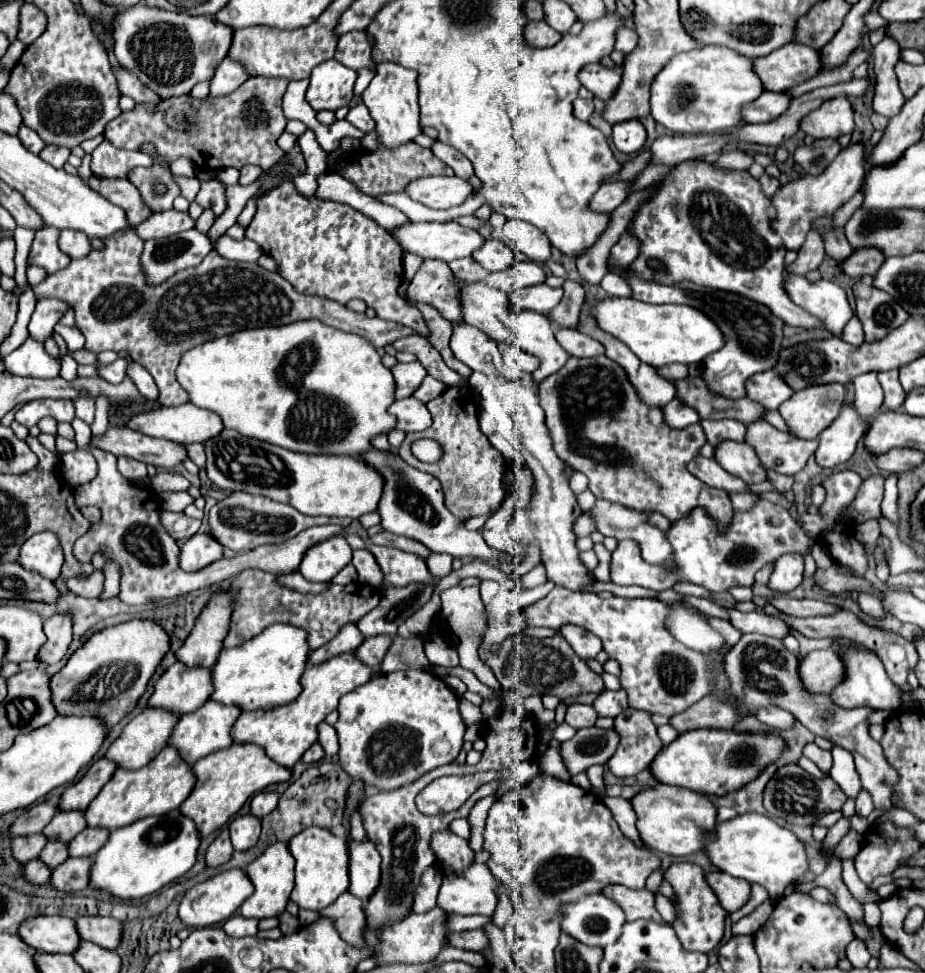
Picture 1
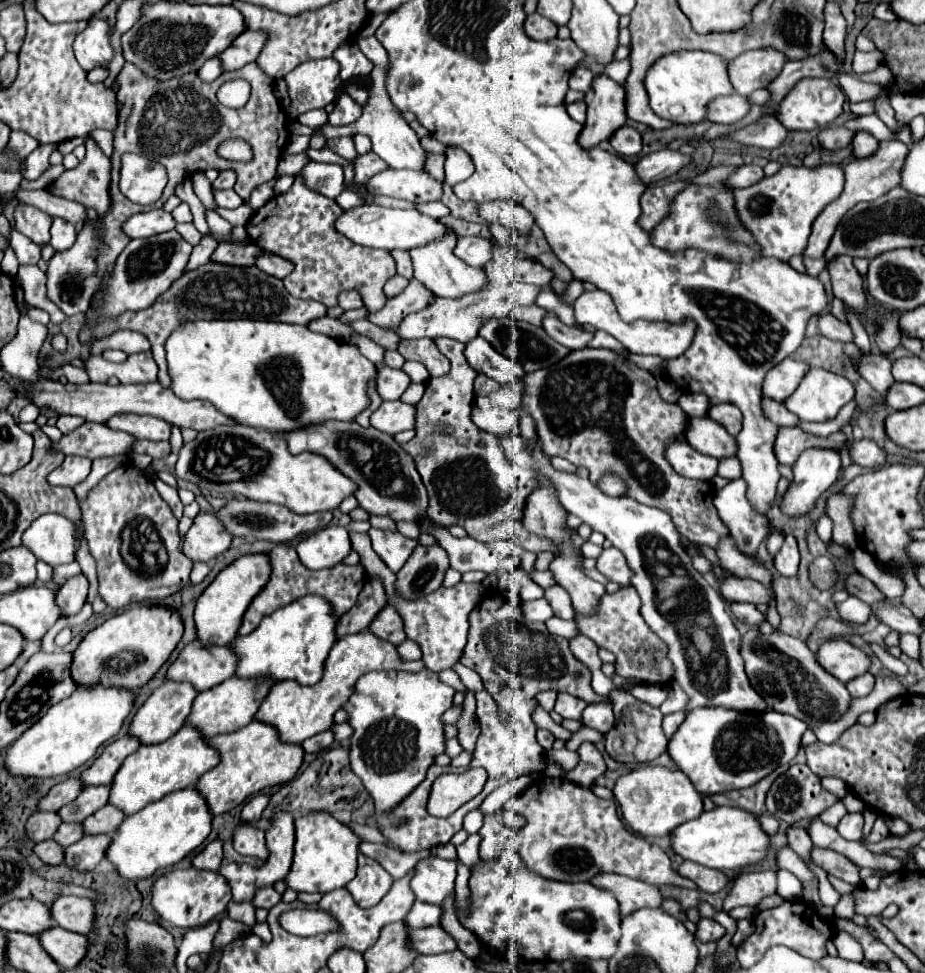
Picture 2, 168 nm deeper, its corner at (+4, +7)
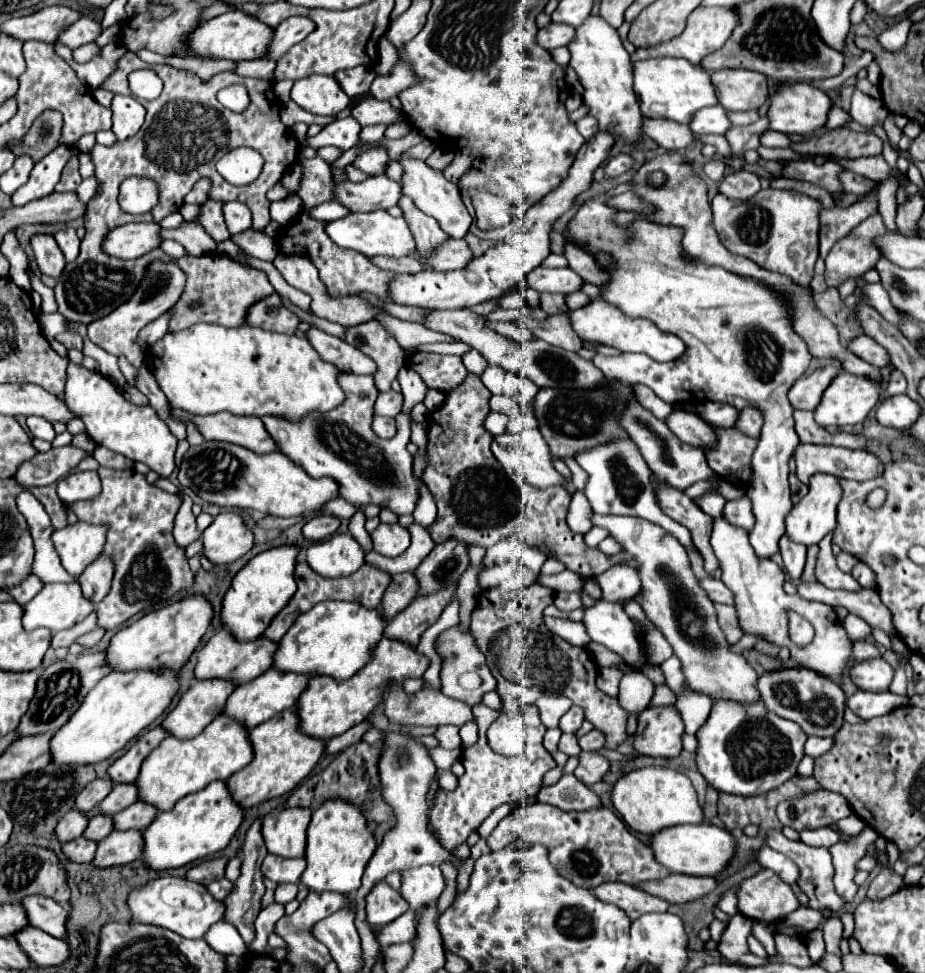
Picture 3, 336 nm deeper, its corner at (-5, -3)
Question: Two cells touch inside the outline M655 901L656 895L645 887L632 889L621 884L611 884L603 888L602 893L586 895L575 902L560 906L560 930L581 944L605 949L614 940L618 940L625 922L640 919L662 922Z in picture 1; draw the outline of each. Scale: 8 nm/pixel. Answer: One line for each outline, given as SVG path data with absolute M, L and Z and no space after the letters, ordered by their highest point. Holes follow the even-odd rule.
M611 884L603 888L602 894L618 904L628 922L635 920L654 920L656 923L662 922L660 913L656 906L656 895L647 888L632 889L621 884Z
M602 893L586 895L575 902L563 904L559 909L560 930L581 944L601 949L618 940L627 921L624 910Z

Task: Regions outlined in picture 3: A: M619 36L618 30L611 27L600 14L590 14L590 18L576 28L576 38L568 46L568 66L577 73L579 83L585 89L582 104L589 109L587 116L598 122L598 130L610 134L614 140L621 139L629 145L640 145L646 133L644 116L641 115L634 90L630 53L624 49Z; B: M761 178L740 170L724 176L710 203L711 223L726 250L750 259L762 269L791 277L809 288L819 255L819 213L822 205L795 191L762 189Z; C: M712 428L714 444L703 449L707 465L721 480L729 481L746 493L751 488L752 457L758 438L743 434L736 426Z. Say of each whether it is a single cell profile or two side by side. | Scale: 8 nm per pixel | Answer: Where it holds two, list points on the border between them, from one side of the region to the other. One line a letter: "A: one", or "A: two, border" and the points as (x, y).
A: one
B: two, border (761, 189), (745, 200), (738, 200), (724, 194), (718, 194)
C: one

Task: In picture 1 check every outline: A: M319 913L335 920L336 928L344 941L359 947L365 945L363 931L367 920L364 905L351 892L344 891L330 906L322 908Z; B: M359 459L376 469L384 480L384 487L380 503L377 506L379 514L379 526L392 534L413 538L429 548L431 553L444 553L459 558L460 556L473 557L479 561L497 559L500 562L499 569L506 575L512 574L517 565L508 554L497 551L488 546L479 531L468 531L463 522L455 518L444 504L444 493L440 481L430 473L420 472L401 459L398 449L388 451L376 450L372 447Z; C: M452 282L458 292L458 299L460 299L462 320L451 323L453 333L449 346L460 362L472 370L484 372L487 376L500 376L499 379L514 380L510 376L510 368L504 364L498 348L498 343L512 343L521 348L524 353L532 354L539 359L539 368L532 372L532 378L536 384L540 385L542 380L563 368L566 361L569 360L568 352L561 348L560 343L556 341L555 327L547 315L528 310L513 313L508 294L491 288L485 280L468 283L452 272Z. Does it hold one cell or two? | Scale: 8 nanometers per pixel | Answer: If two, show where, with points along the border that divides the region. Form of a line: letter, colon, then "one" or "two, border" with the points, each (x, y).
A: one
B: one
C: two, border (461, 320), (478, 327), (497, 343)

